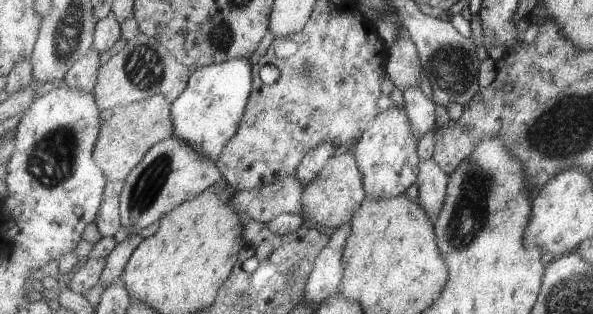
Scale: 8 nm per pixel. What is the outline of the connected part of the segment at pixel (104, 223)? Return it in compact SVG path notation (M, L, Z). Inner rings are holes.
M109 181L106 186L102 208L94 224L103 237L113 237L122 227L121 196L124 192L125 181Z

